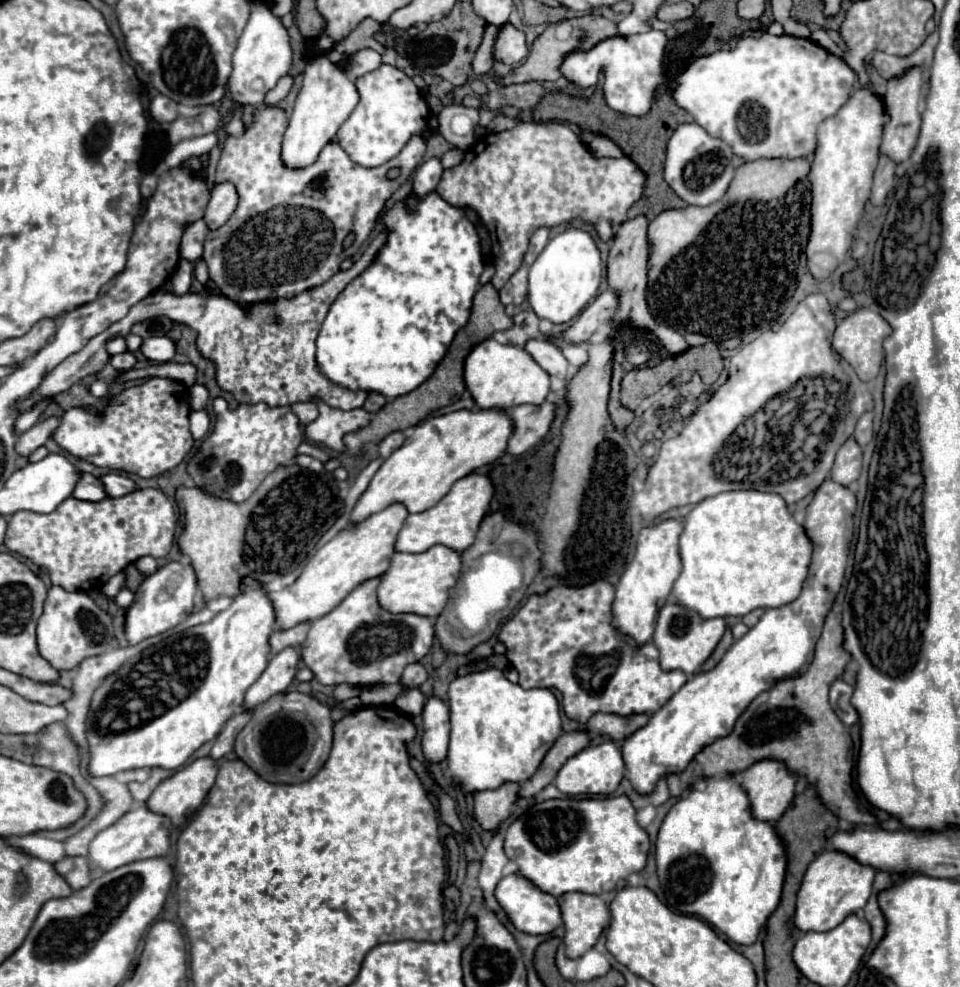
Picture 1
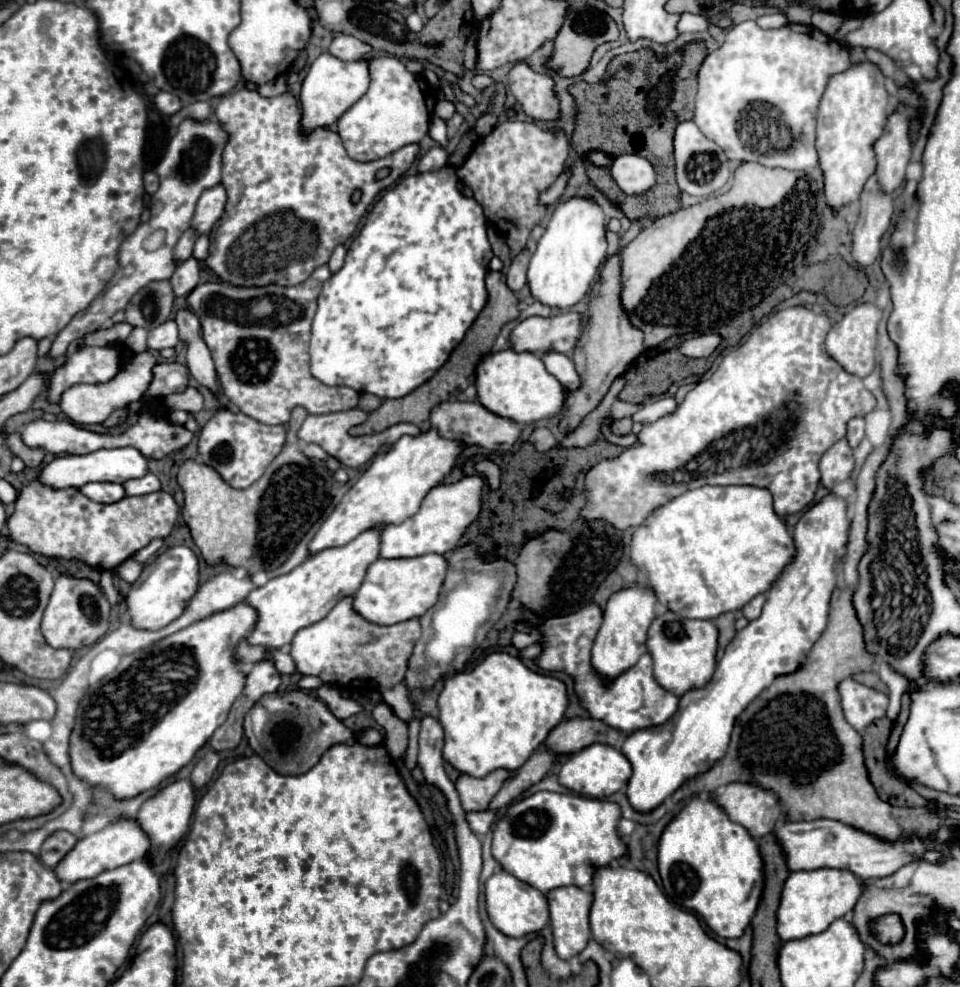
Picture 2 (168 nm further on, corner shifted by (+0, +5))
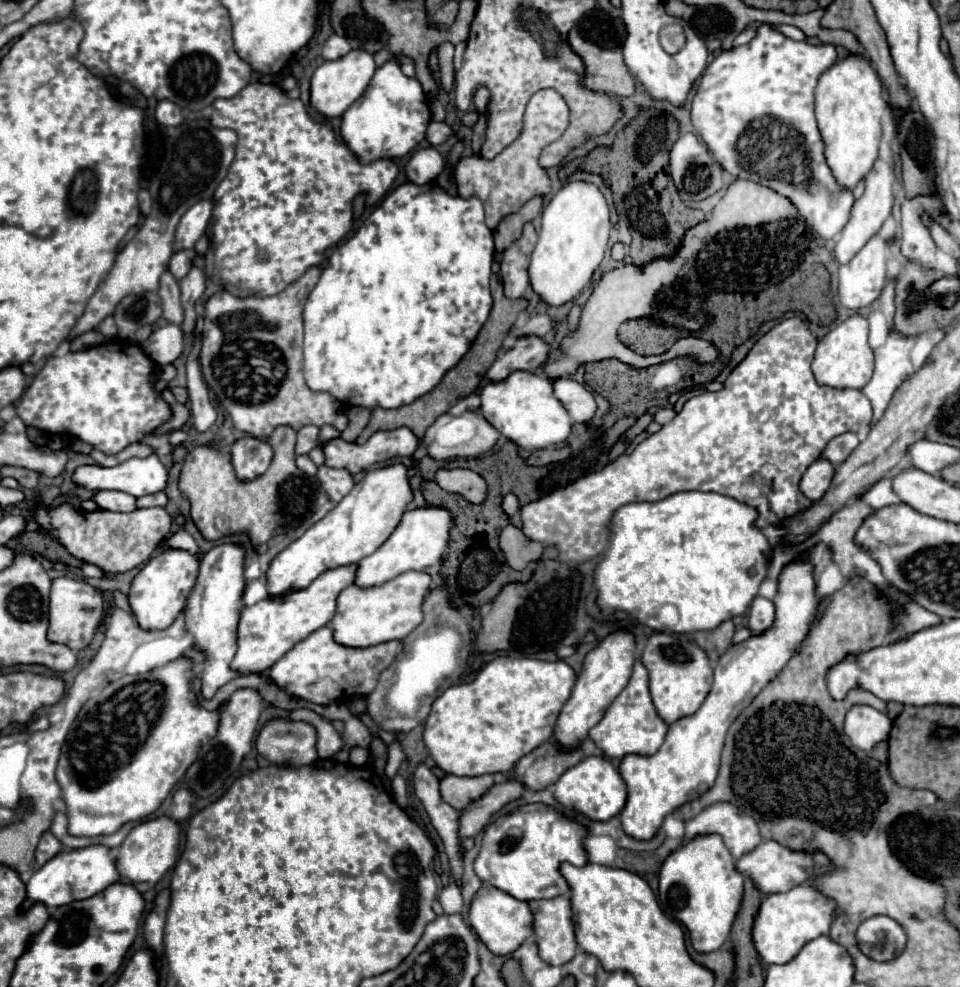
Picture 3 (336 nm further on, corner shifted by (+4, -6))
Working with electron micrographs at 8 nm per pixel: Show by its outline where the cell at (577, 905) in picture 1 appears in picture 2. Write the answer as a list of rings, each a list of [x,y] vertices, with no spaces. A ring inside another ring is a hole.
[[[559,887],[547,893],[553,943],[561,959],[571,959],[579,955],[589,937],[589,913],[591,913],[591,889],[581,887]]]

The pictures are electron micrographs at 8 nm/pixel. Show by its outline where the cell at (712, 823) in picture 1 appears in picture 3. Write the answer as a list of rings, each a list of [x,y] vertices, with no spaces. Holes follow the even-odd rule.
[[[717,834],[695,836],[689,844],[681,846],[673,854],[669,854],[669,858],[661,866],[661,872],[659,872],[661,910],[665,912],[665,916],[669,916],[671,920],[675,920],[687,928],[693,948],[701,954],[715,952],[725,944],[725,940],[729,938],[735,914],[739,910],[741,898],[743,898],[743,876],[739,876],[739,872],[735,872],[735,860],[731,858],[721,836],[717,836]]]

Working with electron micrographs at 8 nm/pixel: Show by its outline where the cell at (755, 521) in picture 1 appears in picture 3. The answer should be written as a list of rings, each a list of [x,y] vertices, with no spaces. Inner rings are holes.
[[[675,492],[675,496],[651,504],[625,504],[611,516],[609,548],[593,570],[599,610],[603,614],[623,610],[653,630],[665,630],[667,626],[661,626],[657,614],[661,606],[673,604],[679,612],[679,624],[667,630],[677,634],[713,630],[721,622],[743,614],[759,592],[771,552],[767,538],[753,524],[755,518],[755,508],[717,492]]]

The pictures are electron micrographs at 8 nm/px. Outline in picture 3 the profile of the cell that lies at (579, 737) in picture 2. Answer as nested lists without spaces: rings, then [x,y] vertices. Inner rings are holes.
[[[547,742],[539,748],[535,748],[533,752],[529,752],[527,756],[523,756],[523,760],[519,760],[519,764],[515,764],[513,774],[507,778],[515,778],[527,790],[537,792],[537,790],[545,790],[547,786],[555,784],[557,778],[567,768],[575,766],[577,762],[579,762],[577,750],[561,754],[555,742]]]

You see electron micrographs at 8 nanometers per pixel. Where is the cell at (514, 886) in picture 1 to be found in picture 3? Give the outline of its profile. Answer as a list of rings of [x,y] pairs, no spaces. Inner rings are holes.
[[[483,884],[477,890],[469,908],[469,924],[475,930],[475,934],[481,938],[481,942],[491,952],[495,952],[495,956],[513,954],[515,948],[519,948],[521,942],[533,934],[533,914],[527,902],[521,902],[489,884]]]

